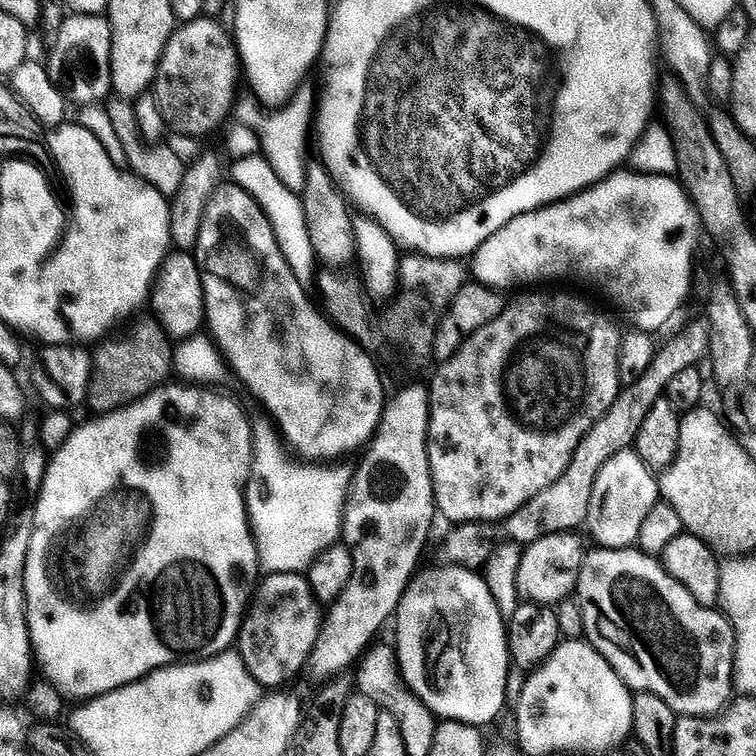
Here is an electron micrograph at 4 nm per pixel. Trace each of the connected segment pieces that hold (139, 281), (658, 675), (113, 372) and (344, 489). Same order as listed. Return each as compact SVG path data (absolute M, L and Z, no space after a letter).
M65 122L51 129L56 135L49 148L56 148L51 158L59 158L64 172L68 172L71 186L78 198L76 226L64 252L53 261L56 268L56 320L36 320L32 328L40 332L40 342L48 346L88 346L91 340L100 340L111 328L128 320L144 303L149 303L164 267L164 261L173 247L171 238L171 210L169 201L152 185L132 174L122 171L106 154L102 142L90 130L76 122Z
M631 548L589 551L580 567L578 601L584 615L584 631L592 647L608 659L633 693L658 694L680 716L715 718L734 699L736 634L723 611L698 603L671 576L657 557Z
M151 318L145 324L138 325L113 348L100 348L94 352L92 381L86 389L86 401L93 408L93 413L116 412L161 387L169 379L173 368L174 340L159 322Z
M257 451L246 489L248 518L260 551L260 563L269 573L303 573L321 552L341 539L344 502L353 477L351 471L336 468L340 466L309 466L288 456Z

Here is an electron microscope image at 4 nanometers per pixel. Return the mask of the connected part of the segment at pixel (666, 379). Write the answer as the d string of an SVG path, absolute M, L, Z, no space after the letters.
M701 318L696 320L681 336L676 336L668 345L657 351L654 362L650 362L650 370L638 378L638 382L627 385L611 406L608 413L589 431L586 438L574 450L570 466L542 494L538 494L522 510L510 514L502 521L502 528L509 541L521 546L533 544L538 538L546 538L559 532L576 532L585 527L590 510L590 494L594 494L594 482L598 482L598 474L602 474L602 466L610 462L619 452L627 452L635 445L638 434L642 430L642 422L650 415L650 410L659 400L665 399L670 382L682 370L695 368L700 359L709 353L709 322Z

